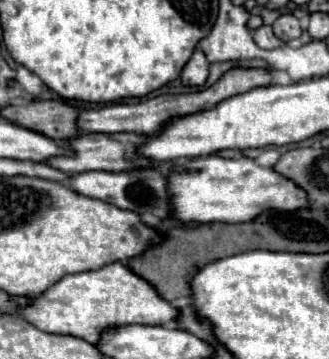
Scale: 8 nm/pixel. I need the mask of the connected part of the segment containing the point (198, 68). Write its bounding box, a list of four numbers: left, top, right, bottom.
[181,50,209,86]

